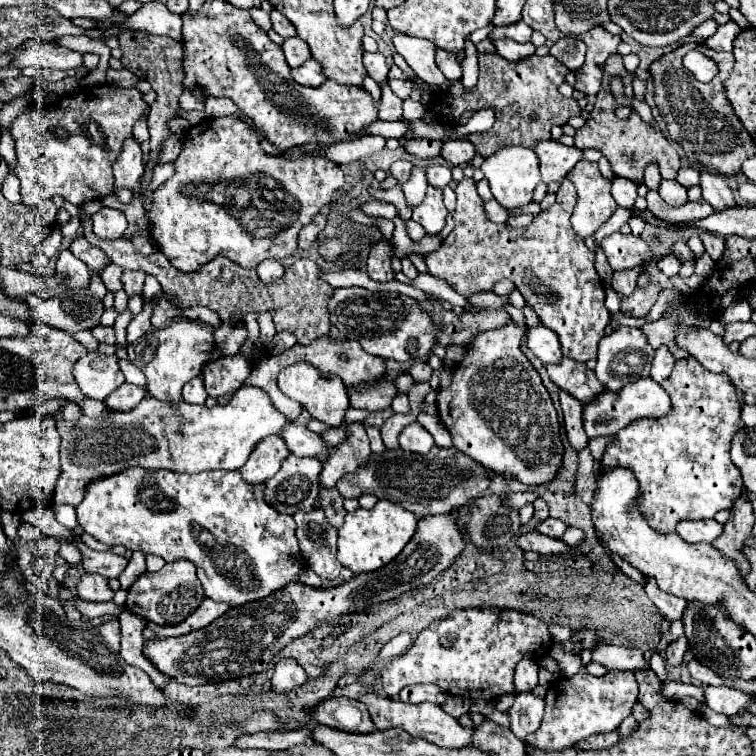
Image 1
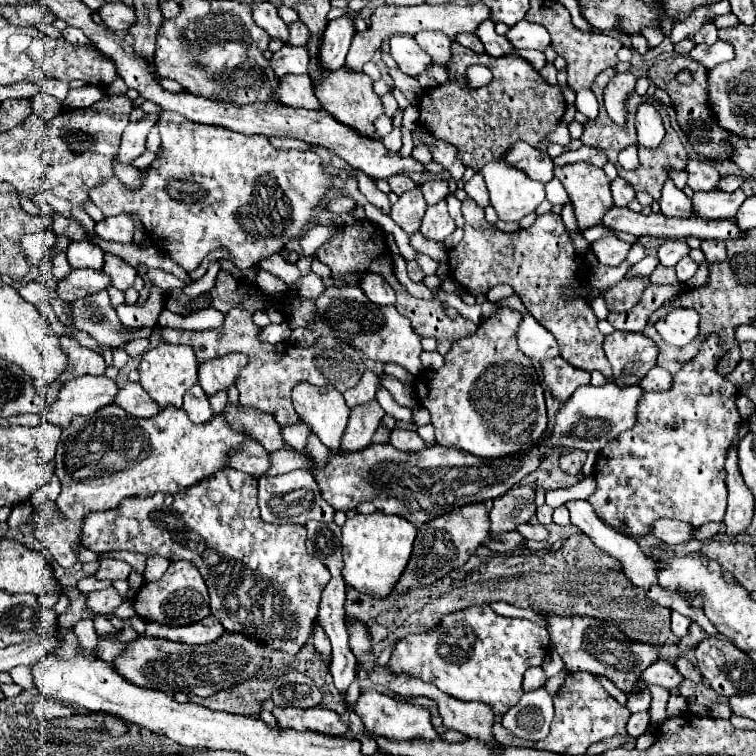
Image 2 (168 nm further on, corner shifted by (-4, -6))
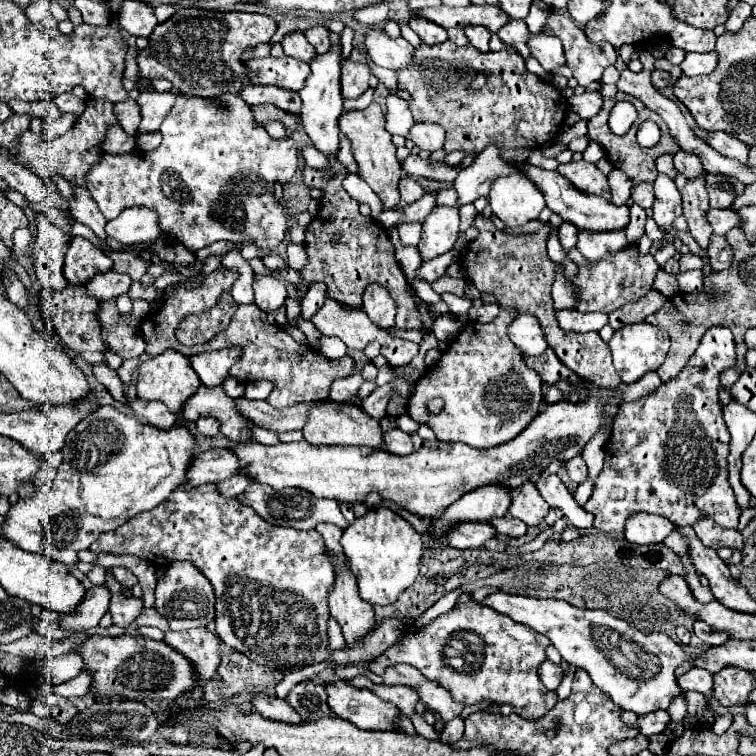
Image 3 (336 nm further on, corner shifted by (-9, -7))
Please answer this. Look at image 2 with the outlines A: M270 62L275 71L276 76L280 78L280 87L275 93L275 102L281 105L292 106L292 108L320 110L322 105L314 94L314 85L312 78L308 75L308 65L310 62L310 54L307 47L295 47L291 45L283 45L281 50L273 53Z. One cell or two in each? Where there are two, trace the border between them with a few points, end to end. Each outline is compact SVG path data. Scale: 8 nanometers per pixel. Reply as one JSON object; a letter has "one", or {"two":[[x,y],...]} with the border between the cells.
{"A":{"two":[[307,74],[286,73],[280,79]]}}

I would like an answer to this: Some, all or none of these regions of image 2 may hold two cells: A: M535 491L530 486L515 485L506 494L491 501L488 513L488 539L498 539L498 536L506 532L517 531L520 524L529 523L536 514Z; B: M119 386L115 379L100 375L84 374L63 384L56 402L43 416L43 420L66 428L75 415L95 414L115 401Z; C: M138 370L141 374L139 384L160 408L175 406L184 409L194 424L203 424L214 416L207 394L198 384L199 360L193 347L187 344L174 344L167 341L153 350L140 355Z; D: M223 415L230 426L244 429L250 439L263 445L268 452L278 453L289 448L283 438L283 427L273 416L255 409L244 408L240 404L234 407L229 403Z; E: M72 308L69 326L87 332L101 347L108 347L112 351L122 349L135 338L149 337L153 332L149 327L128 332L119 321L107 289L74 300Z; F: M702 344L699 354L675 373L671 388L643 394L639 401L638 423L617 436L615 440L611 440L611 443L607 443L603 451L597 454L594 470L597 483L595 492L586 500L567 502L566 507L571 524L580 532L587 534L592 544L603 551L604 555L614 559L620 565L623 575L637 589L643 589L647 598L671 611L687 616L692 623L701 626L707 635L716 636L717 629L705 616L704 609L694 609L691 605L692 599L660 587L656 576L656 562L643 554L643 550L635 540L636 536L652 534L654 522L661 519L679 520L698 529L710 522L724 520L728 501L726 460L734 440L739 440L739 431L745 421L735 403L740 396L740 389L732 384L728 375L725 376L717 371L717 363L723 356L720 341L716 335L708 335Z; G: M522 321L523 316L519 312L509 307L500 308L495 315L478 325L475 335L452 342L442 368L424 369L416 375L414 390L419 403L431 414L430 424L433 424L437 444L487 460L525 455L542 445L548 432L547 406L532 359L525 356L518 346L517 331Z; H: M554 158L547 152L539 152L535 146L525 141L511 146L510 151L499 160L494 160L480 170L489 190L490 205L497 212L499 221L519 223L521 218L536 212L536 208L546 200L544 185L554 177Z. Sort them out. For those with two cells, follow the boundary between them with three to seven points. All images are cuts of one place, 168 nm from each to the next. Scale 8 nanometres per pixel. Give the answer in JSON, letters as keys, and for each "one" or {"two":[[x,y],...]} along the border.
{"A":"one","B":"one","C":{"two":[[197,383],[183,395],[182,407]]},"D":"one","E":"one","F":{"two":[[586,499],[598,517],[618,531],[626,533],[634,539]]},"G":"one","H":{"two":[[502,159],[521,168],[543,185]]}}

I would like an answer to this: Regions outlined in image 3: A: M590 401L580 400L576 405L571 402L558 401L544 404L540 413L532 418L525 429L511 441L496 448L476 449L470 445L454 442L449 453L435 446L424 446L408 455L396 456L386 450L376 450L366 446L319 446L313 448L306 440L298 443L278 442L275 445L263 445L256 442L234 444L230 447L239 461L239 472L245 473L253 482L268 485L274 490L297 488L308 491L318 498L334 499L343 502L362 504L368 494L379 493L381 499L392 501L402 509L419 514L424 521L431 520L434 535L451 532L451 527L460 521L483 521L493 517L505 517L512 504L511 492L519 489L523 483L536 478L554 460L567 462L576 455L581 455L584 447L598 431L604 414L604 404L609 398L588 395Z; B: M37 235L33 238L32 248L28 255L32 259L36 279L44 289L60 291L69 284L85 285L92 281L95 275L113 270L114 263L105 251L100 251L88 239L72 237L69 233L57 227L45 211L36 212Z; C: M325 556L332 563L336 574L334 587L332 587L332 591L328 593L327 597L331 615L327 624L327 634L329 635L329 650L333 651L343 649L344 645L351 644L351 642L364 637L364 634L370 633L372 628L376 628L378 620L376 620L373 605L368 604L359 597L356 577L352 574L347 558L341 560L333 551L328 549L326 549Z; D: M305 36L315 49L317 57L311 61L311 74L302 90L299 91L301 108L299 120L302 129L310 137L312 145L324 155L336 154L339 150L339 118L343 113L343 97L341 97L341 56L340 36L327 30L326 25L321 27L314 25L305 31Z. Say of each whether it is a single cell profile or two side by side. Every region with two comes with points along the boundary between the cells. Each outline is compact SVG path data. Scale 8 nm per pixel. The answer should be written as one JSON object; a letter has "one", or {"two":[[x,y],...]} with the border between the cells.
{"A":{"two":[[511,491],[505,485],[495,482],[473,488],[452,502],[432,521]]},"B":{"two":[[72,237],[69,240],[62,266],[62,274],[68,284]]},"C":{"two":[[331,615],[338,623],[346,644]]},"D":{"two":[[331,33],[329,35],[329,48],[325,52],[317,54]]}}

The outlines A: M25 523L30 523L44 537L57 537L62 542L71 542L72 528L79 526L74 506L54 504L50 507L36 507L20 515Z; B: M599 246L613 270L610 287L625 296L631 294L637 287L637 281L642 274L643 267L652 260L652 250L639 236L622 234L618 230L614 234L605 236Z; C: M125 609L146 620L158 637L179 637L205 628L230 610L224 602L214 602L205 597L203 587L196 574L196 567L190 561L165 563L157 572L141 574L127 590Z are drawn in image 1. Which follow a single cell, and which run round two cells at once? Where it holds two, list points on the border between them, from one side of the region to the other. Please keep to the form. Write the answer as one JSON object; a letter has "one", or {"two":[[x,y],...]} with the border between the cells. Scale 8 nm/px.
{"A":{"two":[[51,507],[54,517],[70,530]]},"B":{"two":[[642,268],[634,266],[613,271]]},"C":{"two":[[205,597],[190,614],[177,623],[161,625],[149,620],[146,621]]}}

